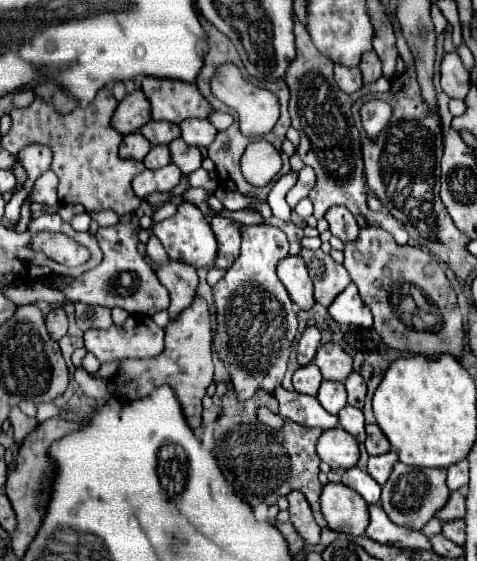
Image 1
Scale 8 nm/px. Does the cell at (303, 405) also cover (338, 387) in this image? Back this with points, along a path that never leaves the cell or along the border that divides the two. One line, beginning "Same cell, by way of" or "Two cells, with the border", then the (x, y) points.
Two cells, with the border (316, 397), (318, 399), (318, 402), (320, 402), (320, 404), (324, 407), (324, 410), (326, 410), (326, 412), (329, 412), (333, 415), (337, 415)

